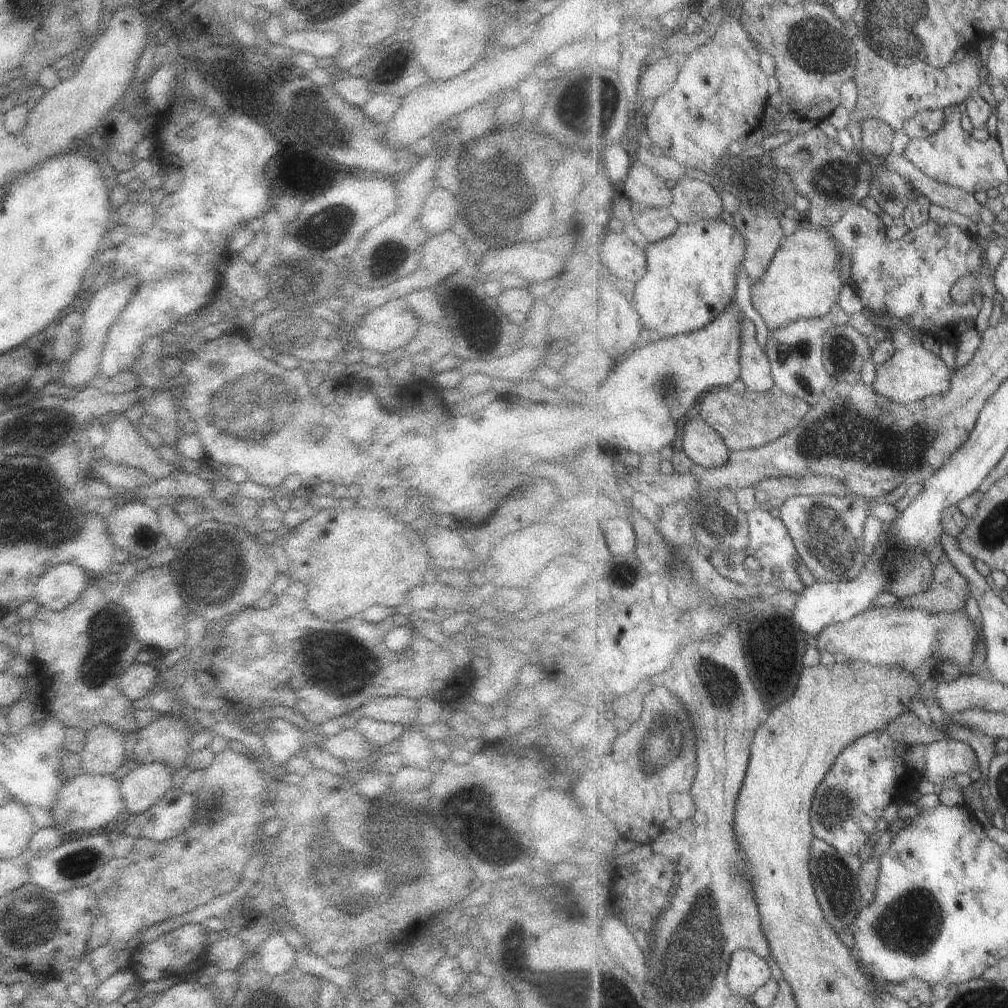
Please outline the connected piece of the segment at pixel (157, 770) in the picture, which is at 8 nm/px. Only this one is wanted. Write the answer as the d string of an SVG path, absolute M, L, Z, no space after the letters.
M164 762L131 765L129 773L121 780L126 806L124 817L130 820L146 812L173 787L172 770Z

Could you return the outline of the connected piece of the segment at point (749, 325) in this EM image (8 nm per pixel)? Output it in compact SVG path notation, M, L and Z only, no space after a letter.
M744 317L744 350L743 350L743 382L751 391L766 392L776 386L773 364L768 356L767 347L761 346L757 340L756 324L750 317Z

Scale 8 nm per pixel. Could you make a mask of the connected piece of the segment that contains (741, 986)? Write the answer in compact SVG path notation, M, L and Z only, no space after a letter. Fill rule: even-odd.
M750 949L734 953L727 969L726 979L730 988L748 999L774 978L768 959Z

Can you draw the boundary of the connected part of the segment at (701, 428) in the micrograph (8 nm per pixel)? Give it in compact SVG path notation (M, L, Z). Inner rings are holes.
M703 418L686 424L683 435L683 450L699 465L718 468L728 464L733 450L719 430Z

